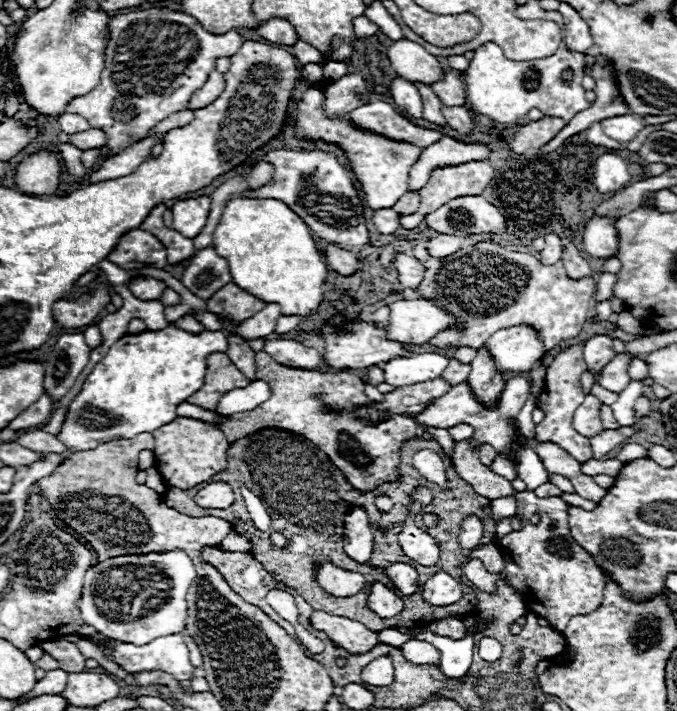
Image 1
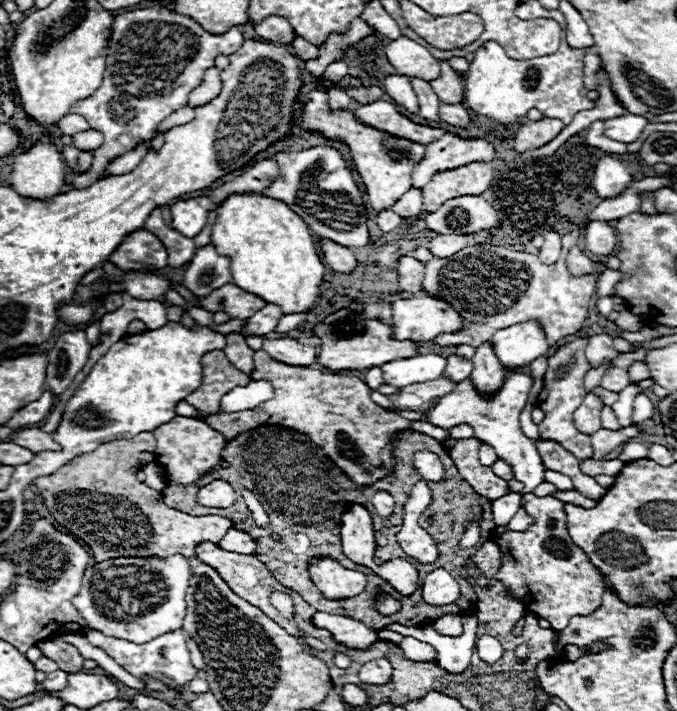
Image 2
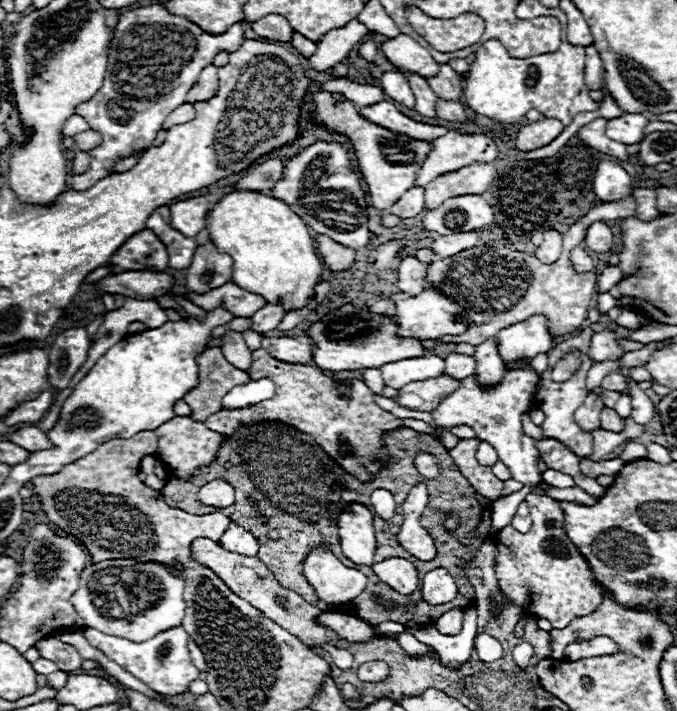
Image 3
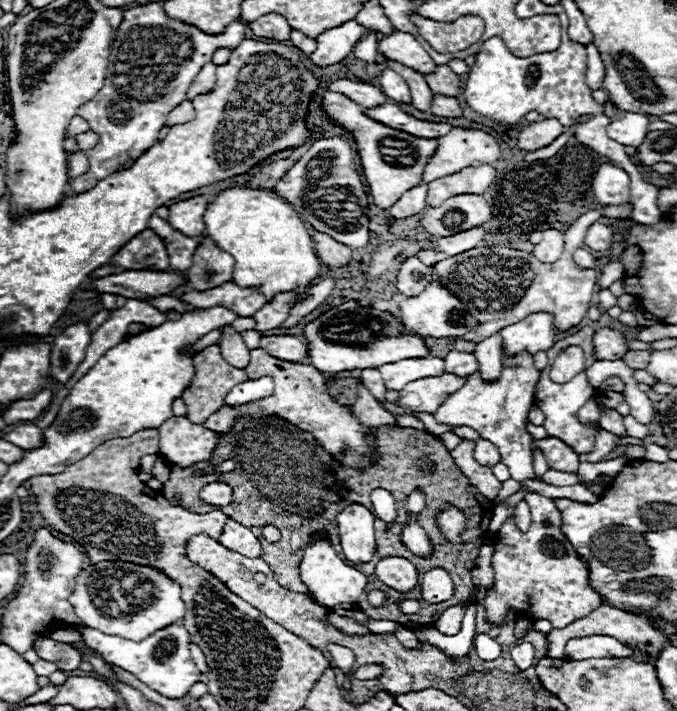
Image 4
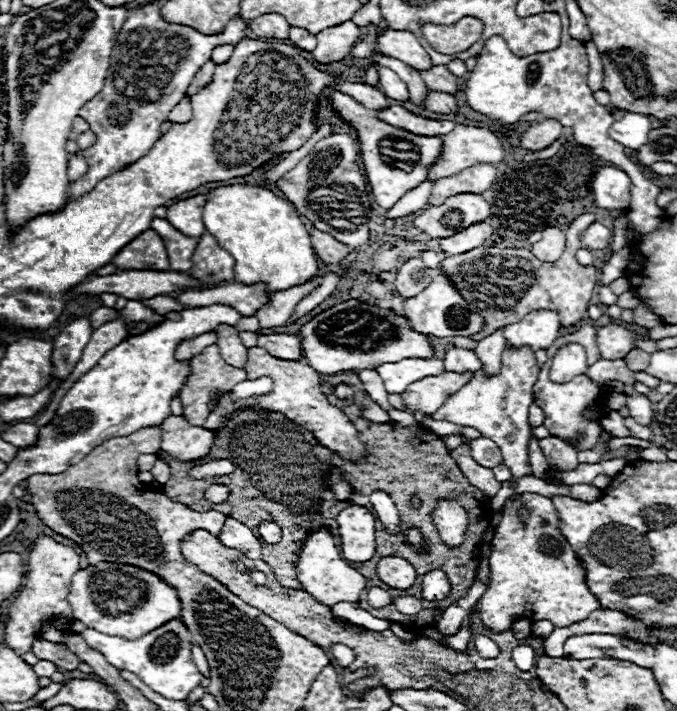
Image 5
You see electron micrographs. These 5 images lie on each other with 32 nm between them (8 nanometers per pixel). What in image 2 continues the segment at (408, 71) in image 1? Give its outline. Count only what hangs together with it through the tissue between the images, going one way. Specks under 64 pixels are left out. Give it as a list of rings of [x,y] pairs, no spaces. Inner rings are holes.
[[[406,36],[392,40],[384,50],[386,58],[398,74],[404,74],[408,78],[416,76],[426,82],[440,76],[440,62],[424,46]]]

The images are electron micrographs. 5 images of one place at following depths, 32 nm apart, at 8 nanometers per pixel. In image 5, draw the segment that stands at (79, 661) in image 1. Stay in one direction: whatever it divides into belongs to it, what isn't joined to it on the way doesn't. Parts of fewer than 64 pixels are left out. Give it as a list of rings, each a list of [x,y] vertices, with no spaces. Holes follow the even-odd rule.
[[[42,638],[34,640],[32,652],[34,652],[36,658],[54,662],[58,668],[64,668],[64,670],[76,670],[78,664],[80,664],[76,660],[76,656],[72,656],[70,650],[64,644],[54,644],[54,642],[48,642],[48,640],[42,640]]]

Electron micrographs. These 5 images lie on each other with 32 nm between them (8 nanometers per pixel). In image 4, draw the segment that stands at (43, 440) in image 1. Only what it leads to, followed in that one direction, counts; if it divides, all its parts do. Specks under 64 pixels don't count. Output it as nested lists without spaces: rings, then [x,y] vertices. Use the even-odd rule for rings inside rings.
[[[16,424],[10,432],[2,434],[4,440],[18,444],[20,448],[38,448],[42,444],[42,430],[36,424]]]

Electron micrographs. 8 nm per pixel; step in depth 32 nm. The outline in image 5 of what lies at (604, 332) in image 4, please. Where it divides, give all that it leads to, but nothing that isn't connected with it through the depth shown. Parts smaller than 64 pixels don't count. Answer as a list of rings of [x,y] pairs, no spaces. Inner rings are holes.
[[[606,324],[598,328],[596,342],[604,360],[616,360],[624,358],[634,348],[634,342],[638,338],[640,336],[624,324]]]

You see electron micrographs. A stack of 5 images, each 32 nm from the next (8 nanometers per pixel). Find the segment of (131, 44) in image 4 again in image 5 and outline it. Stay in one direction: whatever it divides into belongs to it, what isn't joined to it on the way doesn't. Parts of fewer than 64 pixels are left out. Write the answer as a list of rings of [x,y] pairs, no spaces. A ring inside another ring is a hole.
[[[158,4],[130,10],[126,24],[118,32],[102,92],[80,108],[80,116],[96,134],[96,144],[82,152],[88,162],[88,172],[80,182],[70,184],[70,198],[82,198],[102,178],[142,158],[162,136],[160,124],[186,96],[186,88],[200,66],[210,60],[210,52],[220,44],[238,44],[238,40],[244,38],[244,32],[246,22],[240,16],[232,18],[218,34],[202,34],[194,28],[164,22]]]

